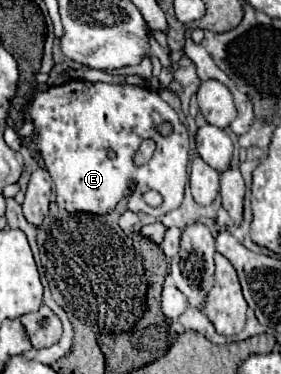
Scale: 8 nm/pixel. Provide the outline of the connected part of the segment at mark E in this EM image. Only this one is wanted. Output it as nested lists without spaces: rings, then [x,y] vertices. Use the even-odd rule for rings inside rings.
[[[68,80],[60,86],[52,86],[46,92],[40,92],[30,108],[34,120],[32,142],[40,156],[46,162],[46,170],[54,180],[56,204],[68,212],[92,212],[108,214],[116,204],[128,196],[128,208],[132,212],[146,212],[152,216],[162,216],[176,210],[182,204],[184,186],[186,186],[186,168],[188,168],[188,132],[180,122],[174,108],[170,108],[158,92],[150,88],[122,86],[122,84],[104,84],[104,82],[86,82],[86,80]],[[142,140],[154,140],[156,150],[148,164],[134,166],[132,156],[138,150]],[[146,190],[156,190],[162,196],[162,204],[152,208],[142,202]]]

